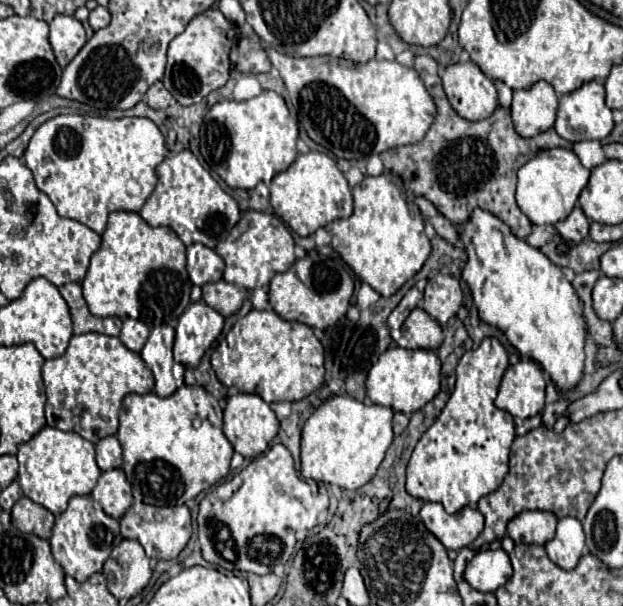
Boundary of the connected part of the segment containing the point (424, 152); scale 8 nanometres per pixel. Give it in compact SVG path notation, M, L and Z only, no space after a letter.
M416 56L414 68L420 74L426 90L434 98L438 114L422 142L382 152L380 158L384 162L384 168L392 174L398 174L404 186L410 188L416 196L426 196L452 224L464 224L474 208L482 208L500 218L502 222L506 222L512 234L516 234L518 238L526 238L532 230L532 222L524 216L524 212L518 208L514 200L518 182L516 172L538 150L572 150L572 144L560 138L554 128L532 138L520 138L512 126L510 110L502 106L498 106L496 112L486 120L468 122L452 110L442 90L436 60L430 56Z

